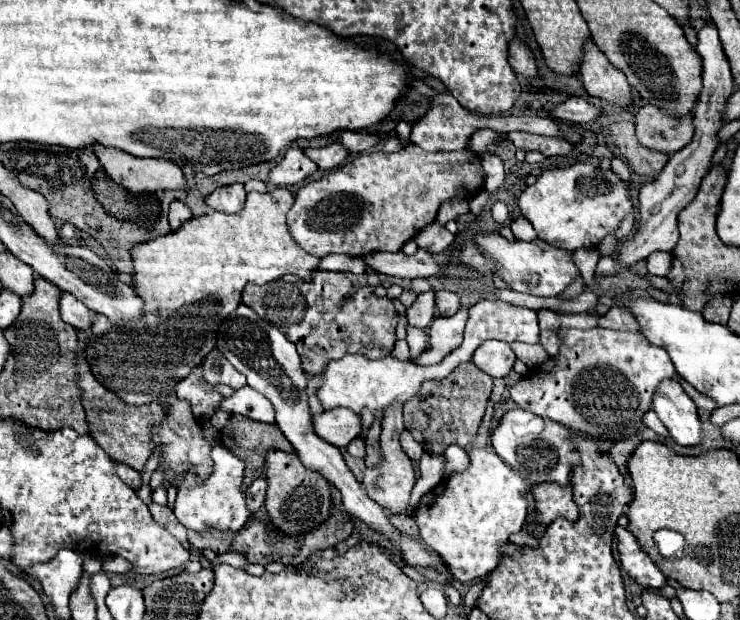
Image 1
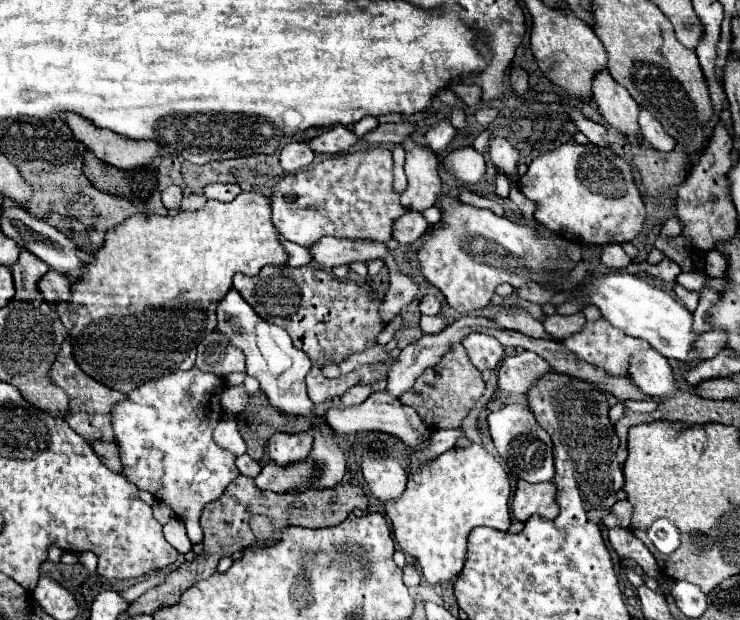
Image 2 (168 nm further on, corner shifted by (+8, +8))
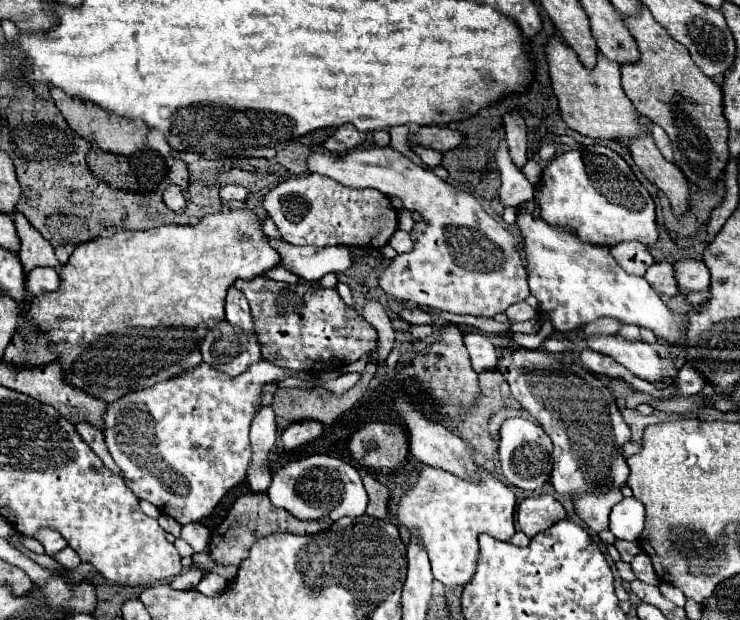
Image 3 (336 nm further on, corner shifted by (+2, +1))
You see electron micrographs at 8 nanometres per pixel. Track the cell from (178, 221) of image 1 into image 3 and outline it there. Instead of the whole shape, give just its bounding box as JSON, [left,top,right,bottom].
[163,186,185,212]

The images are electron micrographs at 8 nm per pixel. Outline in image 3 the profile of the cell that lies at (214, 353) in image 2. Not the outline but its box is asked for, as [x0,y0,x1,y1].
[201,320,261,376]

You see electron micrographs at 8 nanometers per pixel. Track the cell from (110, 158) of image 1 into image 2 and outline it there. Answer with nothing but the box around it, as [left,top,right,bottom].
[67,113,159,171]

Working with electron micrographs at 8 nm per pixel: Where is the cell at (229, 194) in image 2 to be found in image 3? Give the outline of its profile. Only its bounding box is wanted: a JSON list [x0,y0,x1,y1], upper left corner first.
[221,186,247,200]

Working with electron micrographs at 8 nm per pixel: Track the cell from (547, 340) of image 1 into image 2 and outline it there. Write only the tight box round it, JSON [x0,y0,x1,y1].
[543,311,585,341]

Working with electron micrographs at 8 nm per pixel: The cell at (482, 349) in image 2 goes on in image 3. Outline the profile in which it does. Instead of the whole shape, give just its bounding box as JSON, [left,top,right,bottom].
[463,332,497,372]

